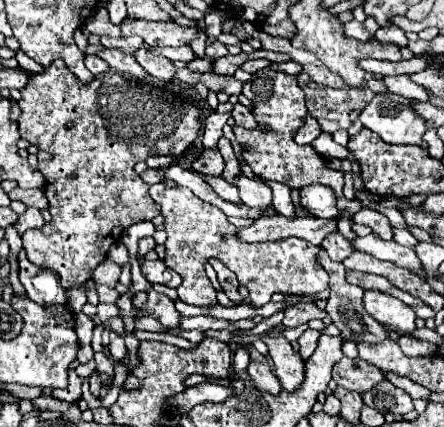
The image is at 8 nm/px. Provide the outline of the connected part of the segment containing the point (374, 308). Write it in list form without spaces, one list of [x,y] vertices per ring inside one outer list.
[[[366,291],[364,293],[364,307],[378,323],[390,325],[396,331],[414,339],[416,315],[410,305],[402,303],[400,299],[396,299],[392,295],[380,293],[380,291]]]

